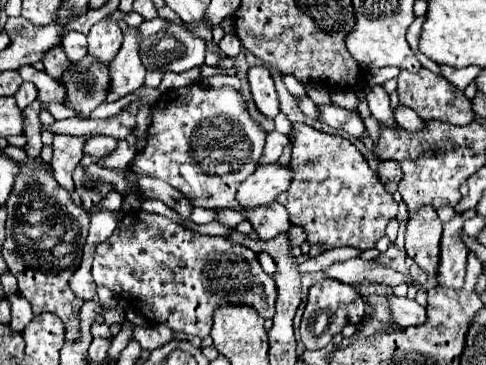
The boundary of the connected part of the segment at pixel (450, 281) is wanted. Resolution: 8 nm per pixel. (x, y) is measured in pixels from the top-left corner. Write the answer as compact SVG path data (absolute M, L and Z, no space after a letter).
M455 216L451 222L443 226L443 238L441 238L441 262L437 270L437 280L441 286L461 290L463 278L465 278L465 266L467 266L467 254L469 248L465 246L461 238L461 226L463 218Z

